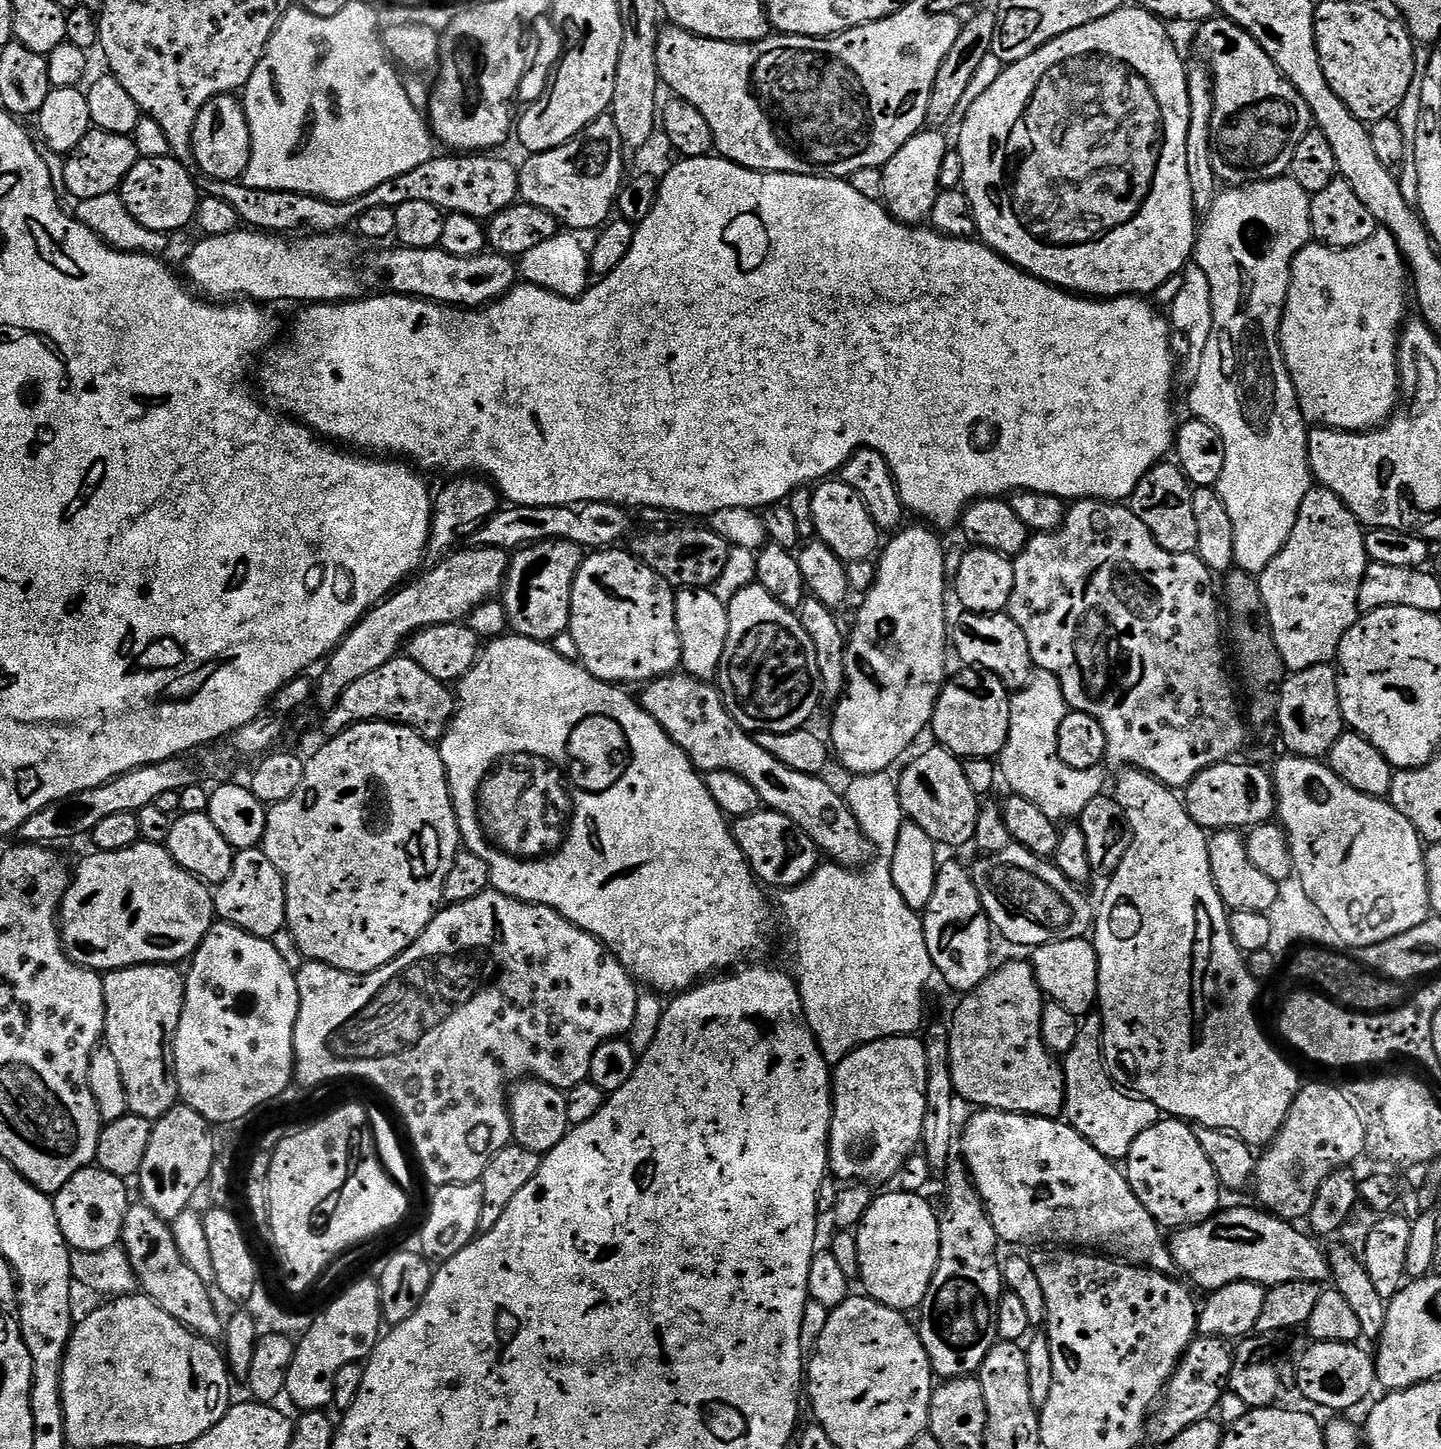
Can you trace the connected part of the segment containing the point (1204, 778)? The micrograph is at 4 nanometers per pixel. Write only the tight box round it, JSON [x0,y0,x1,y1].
[1182,762,1277,830]

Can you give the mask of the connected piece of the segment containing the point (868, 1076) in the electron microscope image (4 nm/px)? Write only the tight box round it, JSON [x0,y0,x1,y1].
[828,1035,928,1186]

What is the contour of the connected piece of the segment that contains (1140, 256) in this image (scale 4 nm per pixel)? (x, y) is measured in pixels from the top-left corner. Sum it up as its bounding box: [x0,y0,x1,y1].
[958,6,1198,298]

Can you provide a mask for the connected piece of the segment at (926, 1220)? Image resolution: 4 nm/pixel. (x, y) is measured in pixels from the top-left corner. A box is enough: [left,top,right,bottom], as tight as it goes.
[855,1192,940,1314]

